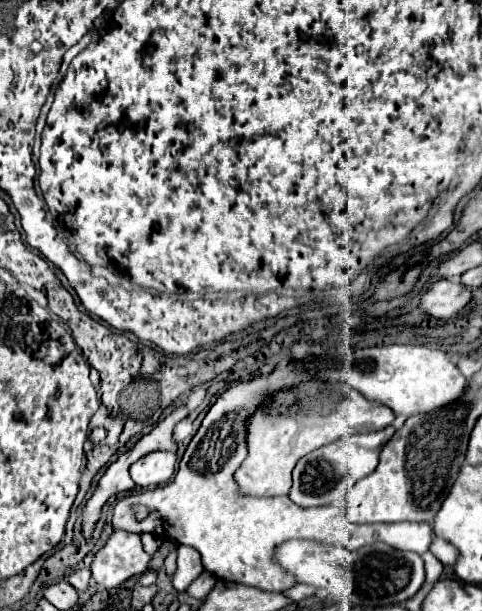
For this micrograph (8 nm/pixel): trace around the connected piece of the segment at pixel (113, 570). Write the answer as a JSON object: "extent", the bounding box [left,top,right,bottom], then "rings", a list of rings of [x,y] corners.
{"extent":[91,530,151,588],"rings":[[[113,530],[105,546],[95,554],[91,574],[103,588],[117,588],[131,576],[143,574],[151,556],[143,550],[141,534],[127,530]]]}

